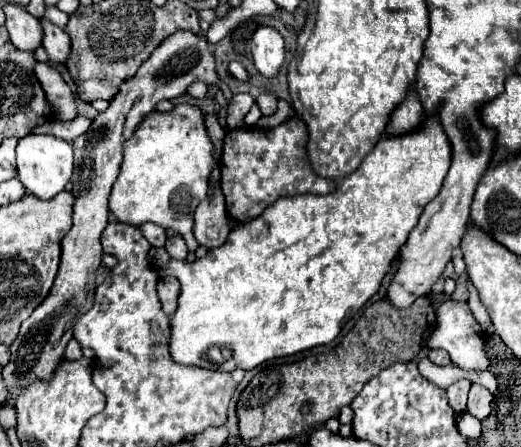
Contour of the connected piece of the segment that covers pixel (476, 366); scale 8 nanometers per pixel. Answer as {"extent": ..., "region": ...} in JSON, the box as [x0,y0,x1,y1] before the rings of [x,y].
{"extent":[428,302,488,370],"region":[[[444,302],[438,308],[438,324],[434,334],[428,338],[428,348],[442,348],[450,354],[452,362],[460,368],[468,370],[486,370],[488,368],[488,358],[484,352],[484,340],[480,338],[482,328],[474,320],[470,308],[466,302]]]}

